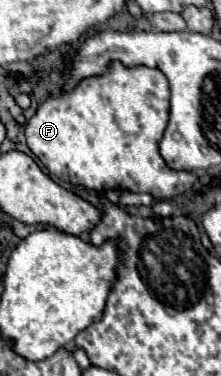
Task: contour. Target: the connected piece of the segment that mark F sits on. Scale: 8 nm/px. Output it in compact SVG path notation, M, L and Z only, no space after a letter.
M114 62L112 68L94 78L82 80L70 94L54 96L38 106L36 114L26 124L26 142L32 154L46 166L50 176L58 176L70 184L82 184L86 188L106 192L106 190L130 190L152 194L156 202L172 200L174 196L186 192L196 182L196 176L186 170L170 170L158 152L158 142L164 134L168 122L170 90L168 80L158 68L126 68Z

